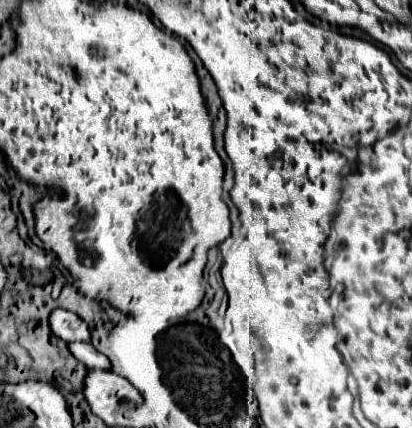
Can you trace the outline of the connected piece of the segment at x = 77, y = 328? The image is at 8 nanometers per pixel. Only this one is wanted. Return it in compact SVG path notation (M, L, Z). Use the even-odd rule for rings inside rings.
M54 309L50 315L50 329L54 335L64 339L66 343L72 341L86 341L90 343L88 323L82 323L82 319L66 309Z

